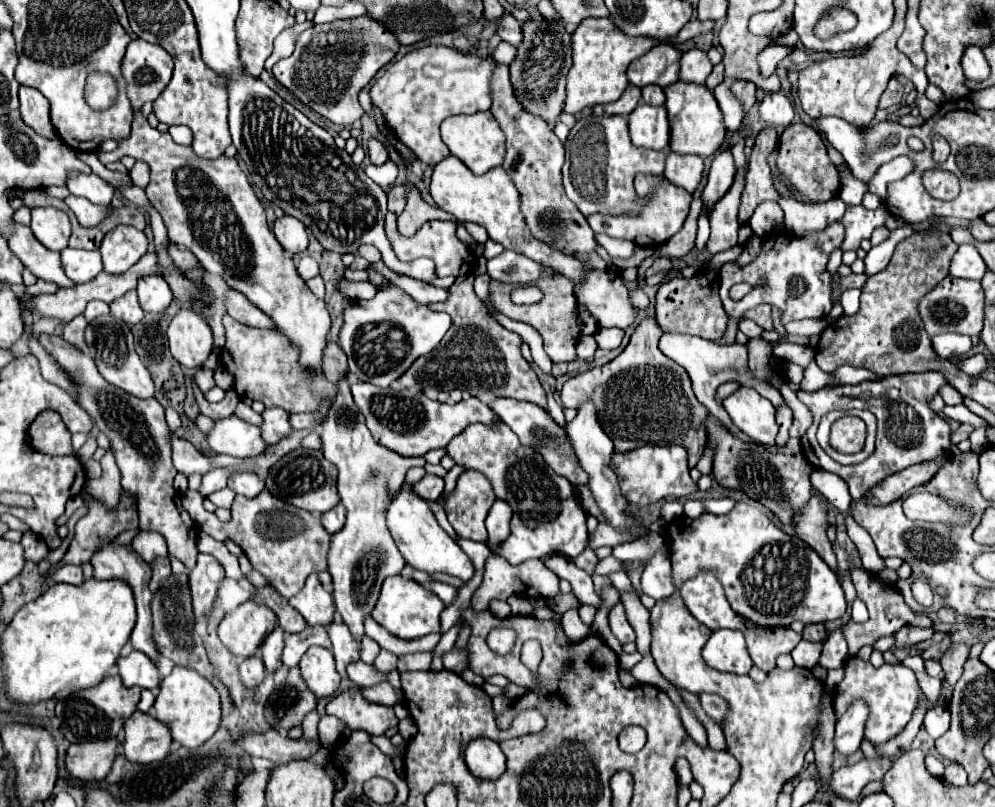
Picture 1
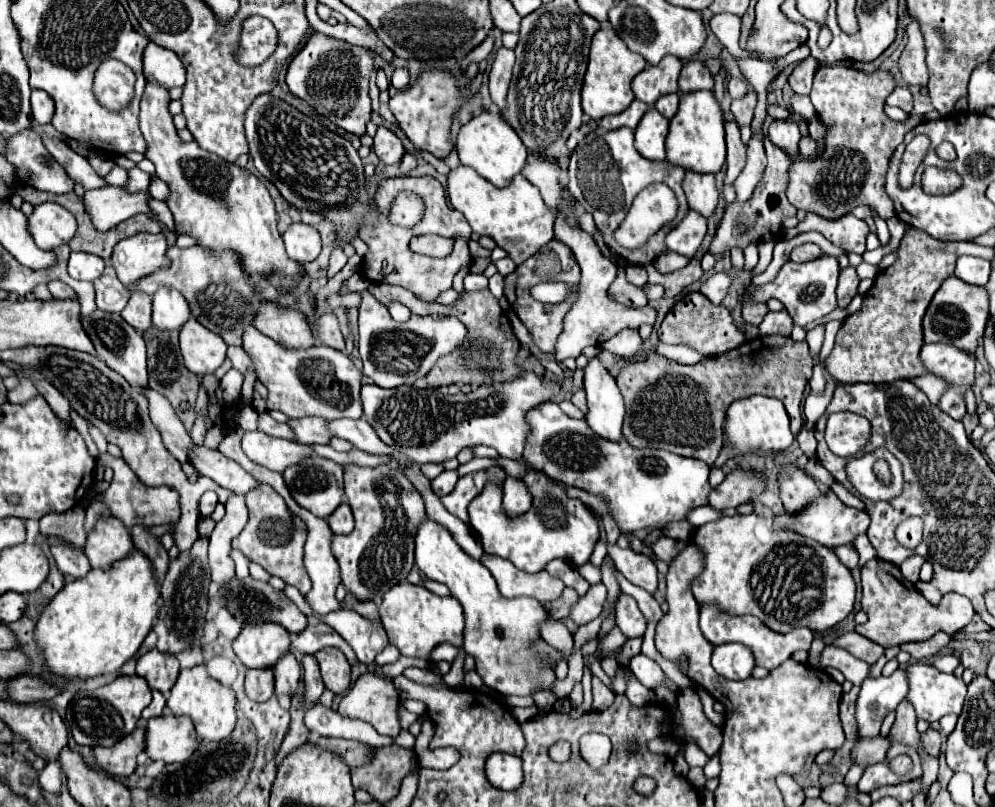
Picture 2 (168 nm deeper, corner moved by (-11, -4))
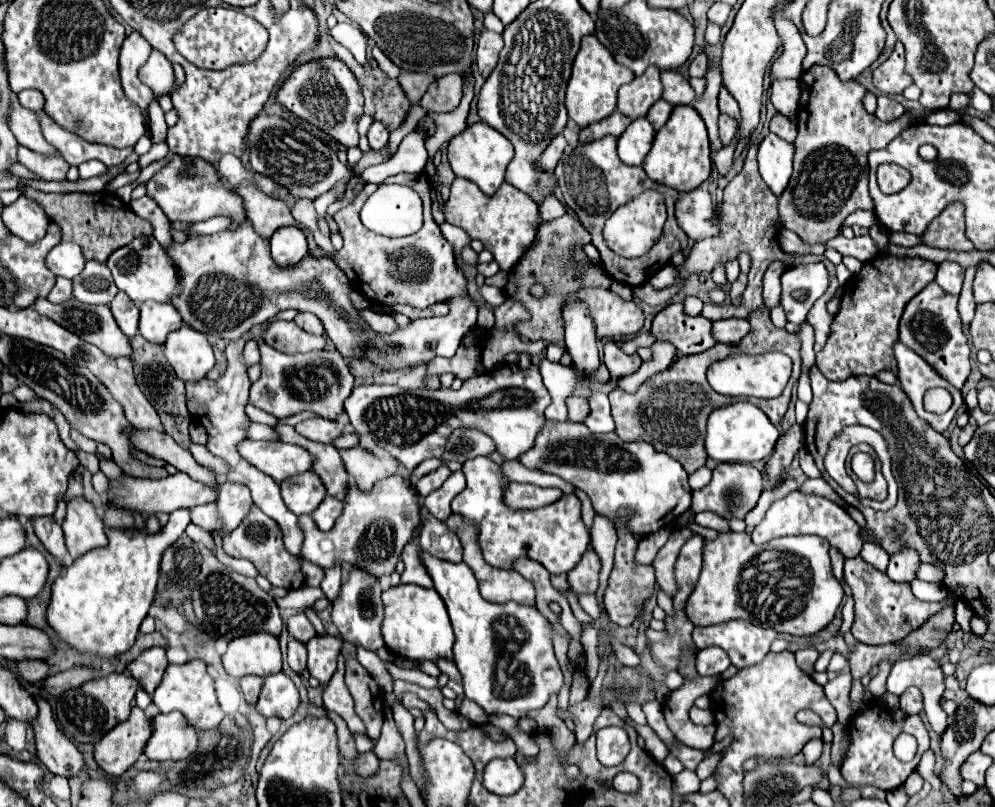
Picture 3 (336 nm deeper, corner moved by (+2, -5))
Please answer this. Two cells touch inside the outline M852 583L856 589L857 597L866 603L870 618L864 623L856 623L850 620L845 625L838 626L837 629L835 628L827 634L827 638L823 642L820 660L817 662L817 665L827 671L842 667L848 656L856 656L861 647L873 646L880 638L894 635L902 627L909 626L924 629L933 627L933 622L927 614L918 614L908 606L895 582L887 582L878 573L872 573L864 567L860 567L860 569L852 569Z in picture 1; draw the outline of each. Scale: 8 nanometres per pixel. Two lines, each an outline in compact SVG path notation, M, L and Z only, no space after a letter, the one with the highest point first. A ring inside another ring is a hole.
M860 567L860 569L852 569L852 583L856 589L857 597L866 603L870 618L864 623L856 623L850 620L841 626L842 634L845 635L849 647L849 656L856 656L861 647L873 646L880 638L894 635L902 627L909 626L924 629L933 627L933 622L927 614L918 614L908 606L895 582L887 582L878 573L872 573L864 567Z
M840 626L827 634L821 652L817 665L820 665L827 671L838 669L846 662L849 656L849 647Z

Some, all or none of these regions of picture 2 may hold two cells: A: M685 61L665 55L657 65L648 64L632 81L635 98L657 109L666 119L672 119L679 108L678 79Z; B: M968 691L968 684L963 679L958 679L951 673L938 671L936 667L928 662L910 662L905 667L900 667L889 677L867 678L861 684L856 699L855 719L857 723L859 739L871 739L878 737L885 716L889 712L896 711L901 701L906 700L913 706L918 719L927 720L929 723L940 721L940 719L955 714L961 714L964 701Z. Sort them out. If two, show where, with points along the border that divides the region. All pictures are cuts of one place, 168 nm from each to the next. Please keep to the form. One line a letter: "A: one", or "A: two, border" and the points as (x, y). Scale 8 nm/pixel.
A: two, border (678, 93), (673, 92), (662, 95), (653, 106)
B: two, border (903, 667), (907, 686), (904, 699)

